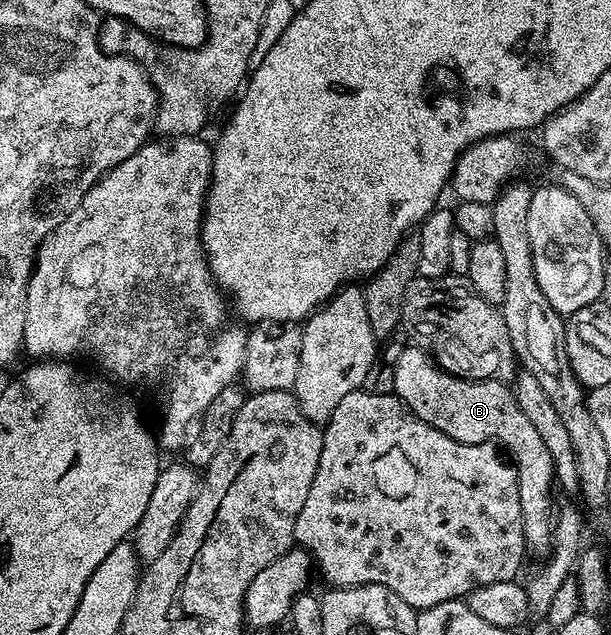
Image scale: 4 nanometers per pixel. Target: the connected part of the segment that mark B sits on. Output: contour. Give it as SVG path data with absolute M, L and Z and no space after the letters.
M409 344L402 355L398 355L398 363L394 367L394 393L418 419L430 423L458 443L474 445L495 442L497 446L505 445L508 448L507 456L520 474L518 491L522 503L524 544L530 547L531 552L533 549L536 553L547 554L554 528L552 489L556 485L556 468L546 443L542 443L542 435L538 435L530 419L522 415L515 392L502 381L463 381L460 377L451 377L443 373L430 358L424 357L418 346Z

